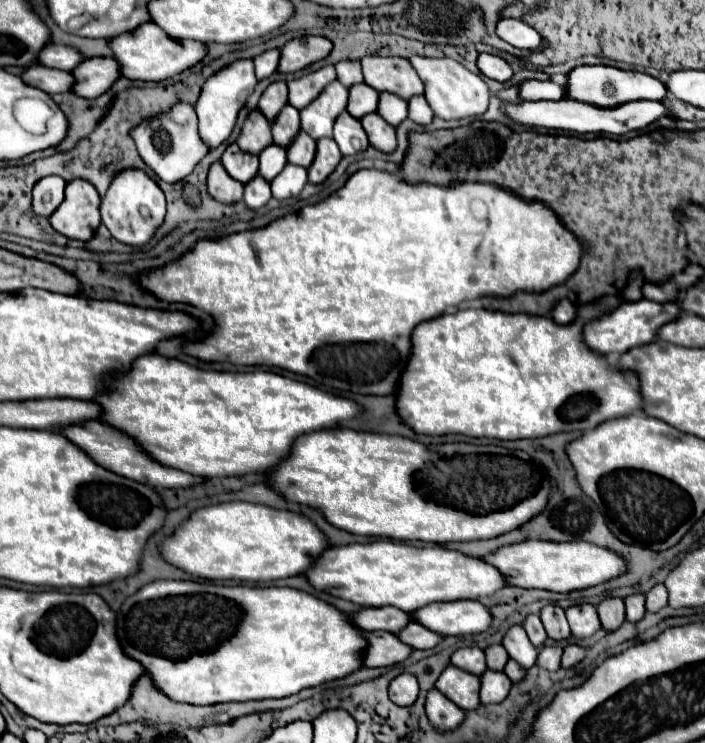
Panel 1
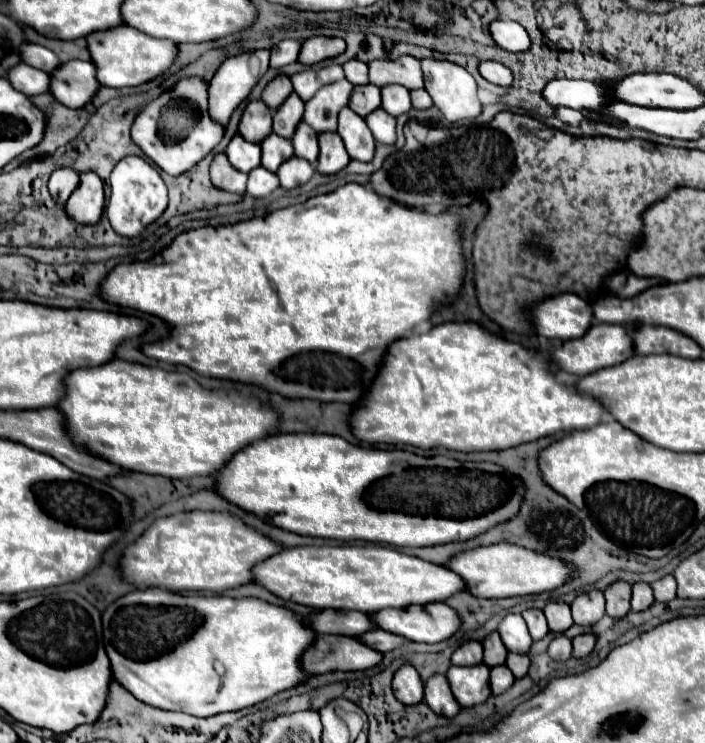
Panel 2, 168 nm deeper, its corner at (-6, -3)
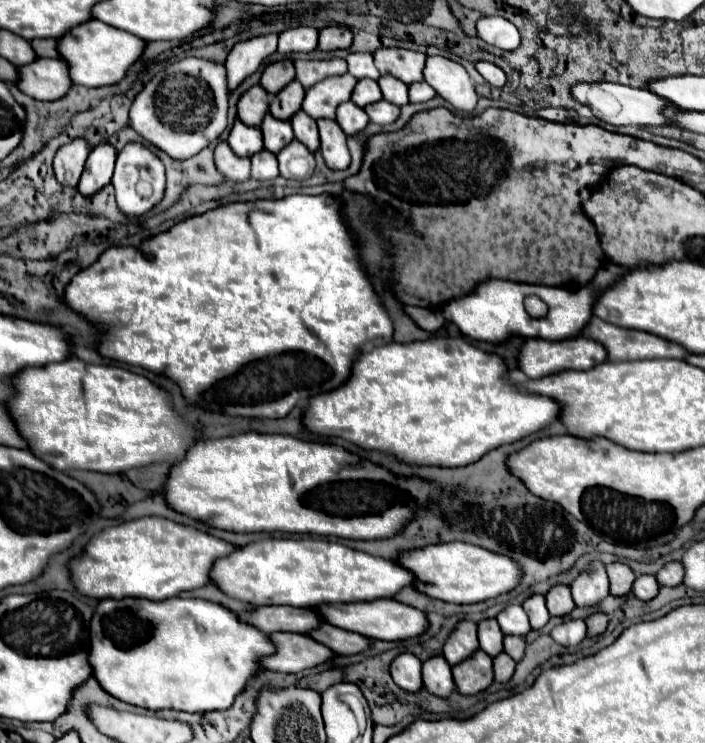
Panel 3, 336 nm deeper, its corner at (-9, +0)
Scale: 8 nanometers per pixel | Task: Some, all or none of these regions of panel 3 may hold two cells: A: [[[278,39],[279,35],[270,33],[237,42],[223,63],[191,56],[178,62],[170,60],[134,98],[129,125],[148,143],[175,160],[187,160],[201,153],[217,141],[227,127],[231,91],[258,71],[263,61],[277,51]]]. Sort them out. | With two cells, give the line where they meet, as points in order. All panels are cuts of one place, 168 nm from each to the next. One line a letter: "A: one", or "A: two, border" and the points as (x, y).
A: two, border (223, 62), (226, 70), (226, 83), (230, 91)

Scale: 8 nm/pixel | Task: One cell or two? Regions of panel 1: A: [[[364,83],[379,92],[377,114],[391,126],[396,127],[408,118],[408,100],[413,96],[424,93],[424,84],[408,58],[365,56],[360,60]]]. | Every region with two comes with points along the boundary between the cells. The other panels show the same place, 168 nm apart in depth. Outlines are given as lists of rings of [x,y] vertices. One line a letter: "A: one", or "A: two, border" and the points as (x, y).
A: two, border (379, 92), (390, 91), (407, 101)

